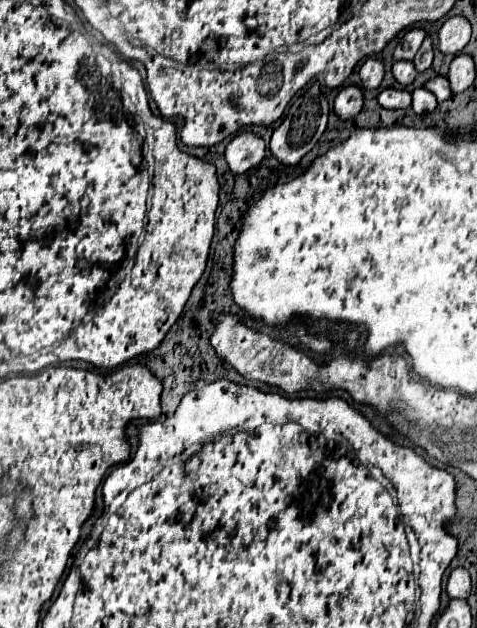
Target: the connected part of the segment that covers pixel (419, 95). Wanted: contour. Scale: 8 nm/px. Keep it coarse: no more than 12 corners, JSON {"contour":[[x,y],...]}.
{"contour":[[423,87],[413,89],[413,111],[431,113],[437,99]]}

